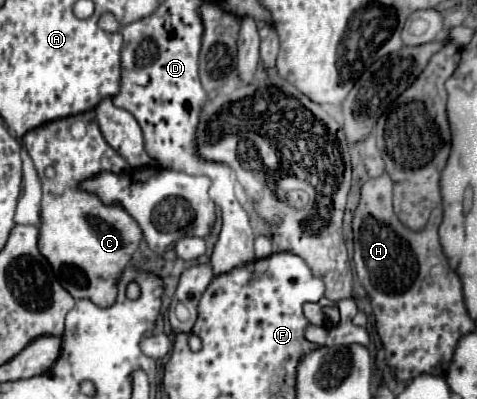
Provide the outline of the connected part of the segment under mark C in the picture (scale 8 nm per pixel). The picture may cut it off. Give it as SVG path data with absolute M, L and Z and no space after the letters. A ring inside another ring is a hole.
M94 111L40 125L28 131L22 141L36 165L44 191L38 241L42 255L50 261L60 285L74 299L90 299L98 307L110 307L116 301L120 275L140 247L142 229L122 207L102 205L96 195L78 189L82 179L100 171L122 173L128 169L128 163L106 143L90 113ZM72 121L86 121L88 133L82 139L70 135Z

